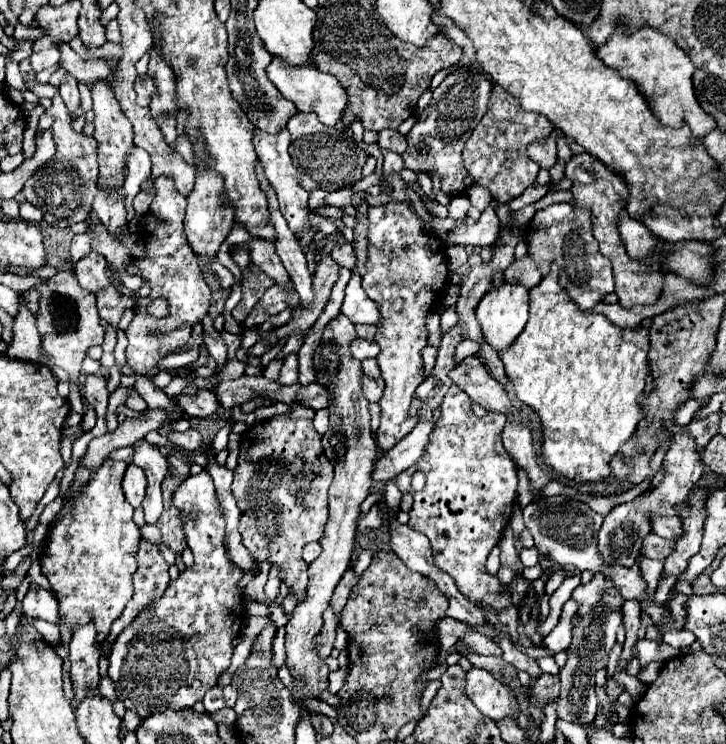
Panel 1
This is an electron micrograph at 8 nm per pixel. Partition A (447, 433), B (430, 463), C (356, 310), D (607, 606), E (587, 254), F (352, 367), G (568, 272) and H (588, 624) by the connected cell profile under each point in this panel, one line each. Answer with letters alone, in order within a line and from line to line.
A B
C
D H
E G
F

